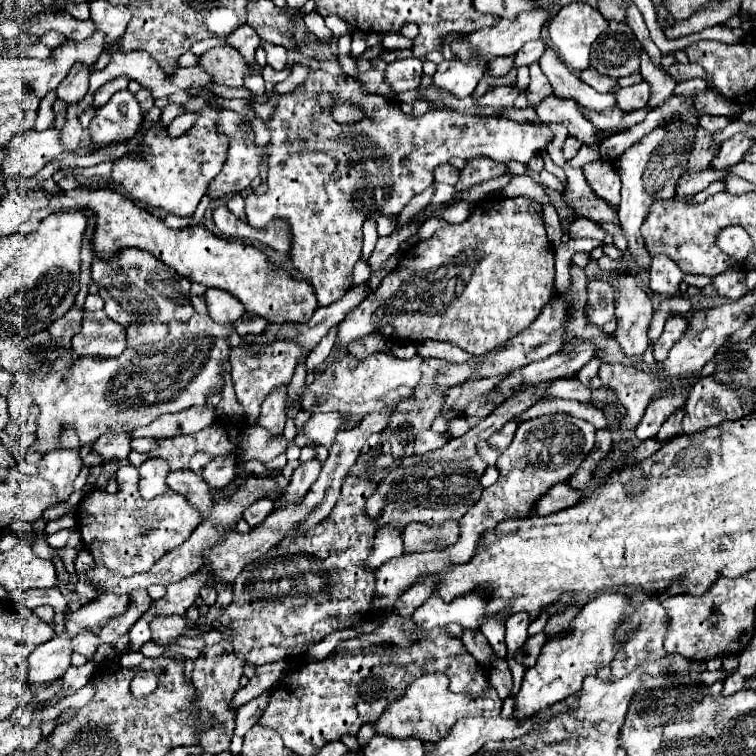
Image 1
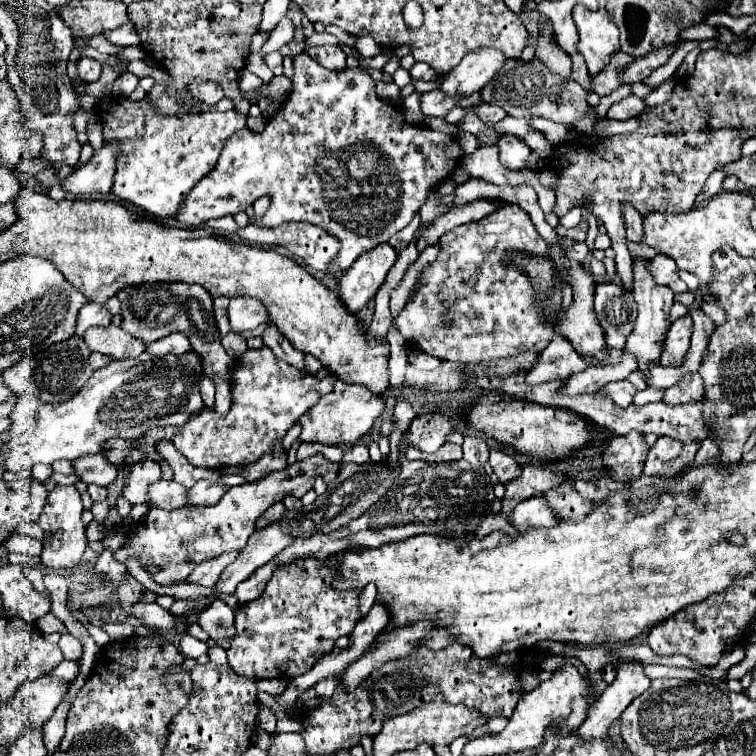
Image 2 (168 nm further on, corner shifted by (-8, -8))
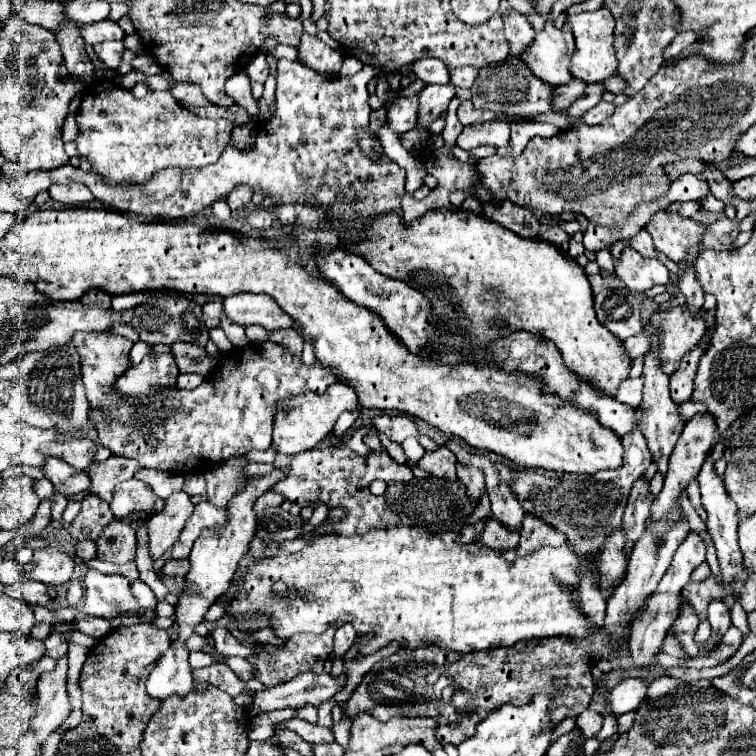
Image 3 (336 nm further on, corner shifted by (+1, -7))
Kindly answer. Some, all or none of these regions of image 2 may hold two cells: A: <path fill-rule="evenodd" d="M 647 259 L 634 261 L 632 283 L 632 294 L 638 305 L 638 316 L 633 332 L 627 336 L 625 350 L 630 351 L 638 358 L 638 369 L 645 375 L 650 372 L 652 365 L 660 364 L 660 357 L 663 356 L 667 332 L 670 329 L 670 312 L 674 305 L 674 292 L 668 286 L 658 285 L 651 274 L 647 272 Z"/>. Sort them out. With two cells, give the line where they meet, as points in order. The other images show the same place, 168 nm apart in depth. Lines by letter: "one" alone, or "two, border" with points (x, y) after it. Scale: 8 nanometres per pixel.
A: one

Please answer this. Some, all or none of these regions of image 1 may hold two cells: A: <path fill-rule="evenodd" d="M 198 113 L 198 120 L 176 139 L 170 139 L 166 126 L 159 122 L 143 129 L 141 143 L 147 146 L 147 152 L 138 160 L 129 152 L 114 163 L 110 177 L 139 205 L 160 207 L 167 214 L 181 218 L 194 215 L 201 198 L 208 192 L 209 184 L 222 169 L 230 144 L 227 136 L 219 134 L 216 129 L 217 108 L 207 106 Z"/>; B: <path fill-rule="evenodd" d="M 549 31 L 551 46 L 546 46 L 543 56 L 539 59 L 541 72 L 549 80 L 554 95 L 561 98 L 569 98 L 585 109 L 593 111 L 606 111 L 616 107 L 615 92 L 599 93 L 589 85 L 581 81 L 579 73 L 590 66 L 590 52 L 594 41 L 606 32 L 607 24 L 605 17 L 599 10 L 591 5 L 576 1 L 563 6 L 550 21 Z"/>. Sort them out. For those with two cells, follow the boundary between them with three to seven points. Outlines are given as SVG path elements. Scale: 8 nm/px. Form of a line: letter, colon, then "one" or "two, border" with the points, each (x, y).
A: one
B: two, border (550, 47), (569, 67), (578, 73)

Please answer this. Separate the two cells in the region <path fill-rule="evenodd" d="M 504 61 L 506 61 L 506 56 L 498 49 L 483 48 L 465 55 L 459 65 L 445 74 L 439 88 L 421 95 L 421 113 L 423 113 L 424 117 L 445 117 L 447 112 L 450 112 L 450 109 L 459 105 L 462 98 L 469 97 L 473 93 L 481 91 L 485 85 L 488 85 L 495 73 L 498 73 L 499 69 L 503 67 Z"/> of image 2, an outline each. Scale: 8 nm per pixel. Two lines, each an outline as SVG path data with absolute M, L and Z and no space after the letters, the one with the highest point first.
M483 48L472 51L455 66L439 84L439 90L449 98L466 98L485 85L498 73L506 61L506 56L501 50Z
M438 88L423 93L420 98L420 109L424 117L445 117L450 109L458 106L462 98L445 97Z

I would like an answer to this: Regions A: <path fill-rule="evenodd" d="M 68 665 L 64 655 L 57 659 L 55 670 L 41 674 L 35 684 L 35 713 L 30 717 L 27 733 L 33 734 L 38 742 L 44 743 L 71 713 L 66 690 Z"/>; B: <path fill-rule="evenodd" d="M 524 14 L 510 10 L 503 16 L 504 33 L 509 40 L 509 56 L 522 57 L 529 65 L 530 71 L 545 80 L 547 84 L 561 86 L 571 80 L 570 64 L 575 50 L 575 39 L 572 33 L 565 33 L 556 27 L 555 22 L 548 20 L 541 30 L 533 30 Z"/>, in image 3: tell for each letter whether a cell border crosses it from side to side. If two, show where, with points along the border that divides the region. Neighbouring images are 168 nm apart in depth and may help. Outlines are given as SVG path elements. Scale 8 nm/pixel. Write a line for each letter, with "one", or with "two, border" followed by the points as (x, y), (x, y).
A: one
B: two, border (535, 30), (530, 42), (520, 54), (521, 56)

